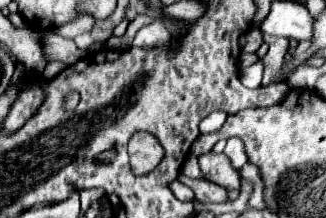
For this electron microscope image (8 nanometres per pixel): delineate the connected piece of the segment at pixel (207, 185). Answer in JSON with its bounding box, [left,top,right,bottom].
[178,176,228,202]

